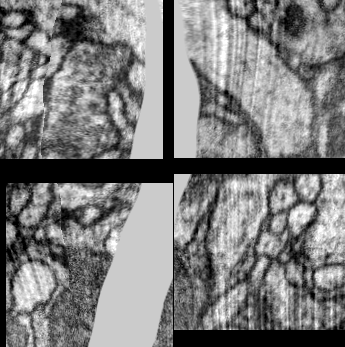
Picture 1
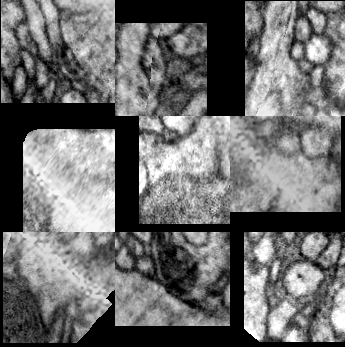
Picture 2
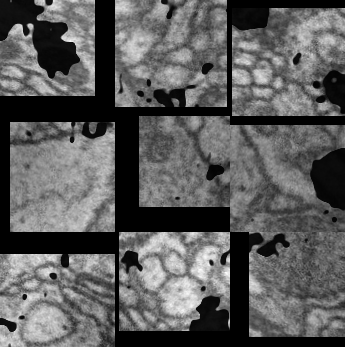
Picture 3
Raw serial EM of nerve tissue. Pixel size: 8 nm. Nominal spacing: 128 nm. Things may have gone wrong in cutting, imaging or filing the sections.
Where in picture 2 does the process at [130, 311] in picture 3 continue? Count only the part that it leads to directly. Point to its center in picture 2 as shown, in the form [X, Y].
[29, 62]

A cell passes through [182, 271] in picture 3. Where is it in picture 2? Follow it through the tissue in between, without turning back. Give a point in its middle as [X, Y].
[328, 260]

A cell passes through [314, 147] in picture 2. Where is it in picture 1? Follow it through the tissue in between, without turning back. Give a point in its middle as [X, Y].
[234, 118]

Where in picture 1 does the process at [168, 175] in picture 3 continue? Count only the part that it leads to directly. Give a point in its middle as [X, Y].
[93, 68]

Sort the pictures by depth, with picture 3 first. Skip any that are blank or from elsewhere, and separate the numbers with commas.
3, 2, 1

